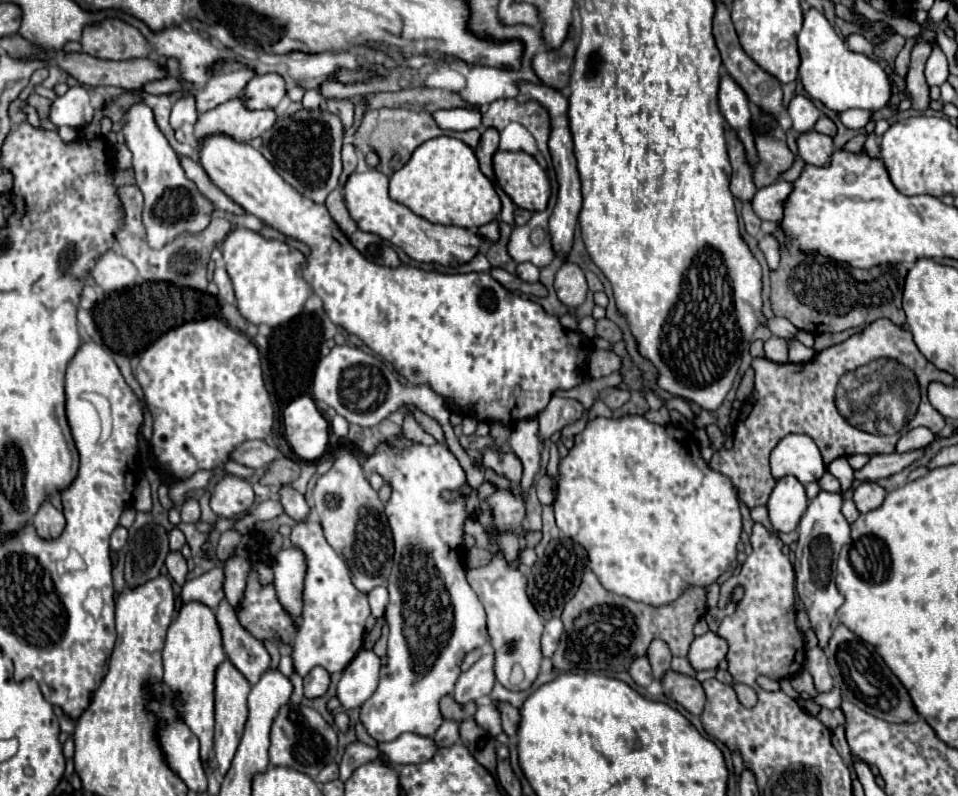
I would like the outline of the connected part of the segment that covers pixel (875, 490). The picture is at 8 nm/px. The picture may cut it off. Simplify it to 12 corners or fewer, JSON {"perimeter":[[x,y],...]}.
{"perimeter":[[867,481],[853,491],[861,513],[881,507],[887,491]]}

